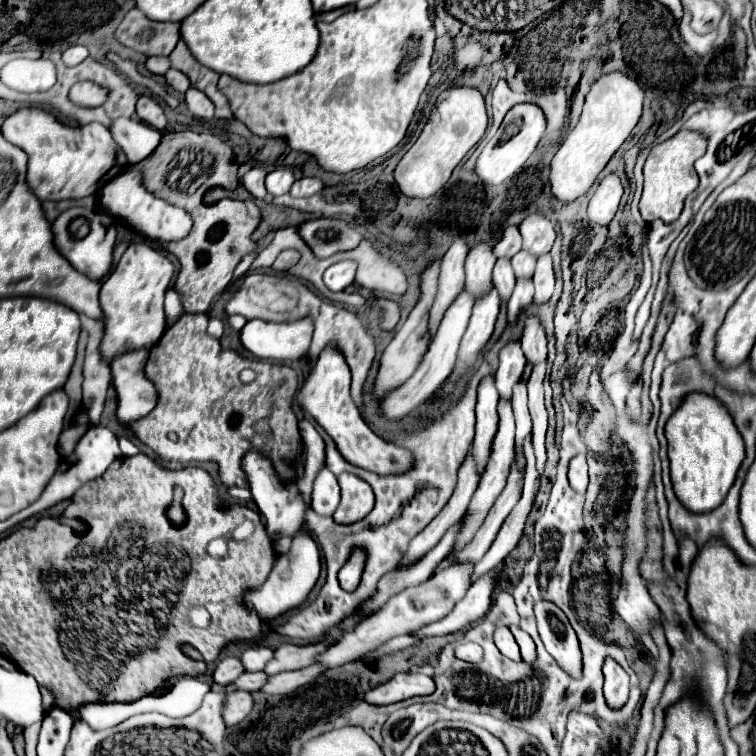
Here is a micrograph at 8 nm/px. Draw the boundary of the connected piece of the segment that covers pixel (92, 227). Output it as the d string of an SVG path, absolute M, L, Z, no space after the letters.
M70 208L62 212L54 224L54 242L60 254L84 276L100 282L112 270L112 252L116 244L116 222L110 214L100 214L88 208Z

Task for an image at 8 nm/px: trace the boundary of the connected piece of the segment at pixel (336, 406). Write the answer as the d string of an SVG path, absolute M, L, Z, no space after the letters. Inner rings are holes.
M324 350L326 356L320 354L320 360L316 362L316 368L306 378L304 386L298 392L298 404L306 408L306 412L312 414L312 418L332 436L342 456L366 470L388 474L388 472L406 472L412 468L412 456L404 452L404 448L398 448L394 444L388 444L384 438L372 432L372 428L362 420L362 414L354 400L350 398L350 372L348 364L344 364L344 356L332 350Z

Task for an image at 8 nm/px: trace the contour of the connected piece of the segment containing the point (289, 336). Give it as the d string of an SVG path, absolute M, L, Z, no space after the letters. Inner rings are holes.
M248 320L240 330L242 346L262 360L300 360L304 352L308 352L312 340L312 320L296 320L296 322L266 322L266 320Z

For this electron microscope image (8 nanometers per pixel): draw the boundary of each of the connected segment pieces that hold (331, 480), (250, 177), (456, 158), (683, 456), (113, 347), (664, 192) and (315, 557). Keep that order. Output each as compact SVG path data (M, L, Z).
M322 468L314 480L314 492L312 492L312 508L322 516L332 516L336 506L340 502L340 486L336 476L328 472L328 468Z
M254 166L254 168L250 168L250 170L244 174L242 184L244 184L244 186L246 186L258 200L264 200L264 196L266 196L264 178L266 178L266 172L264 172L262 168Z
M450 86L446 88L436 102L436 108L430 114L428 124L424 126L418 140L402 156L394 170L396 184L400 192L414 198L428 198L436 194L450 178L452 170L468 154L468 150L478 144L488 124L484 96L472 86Z
M690 392L666 422L670 476L676 496L692 512L716 508L734 484L736 472L746 456L744 440L728 408L704 392Z
M144 242L128 246L116 270L110 274L100 290L100 304L106 314L106 328L100 350L106 362L126 350L152 348L160 340L166 326L164 294L170 286L172 276L174 264L168 260L166 254Z
M680 130L676 136L650 148L650 154L644 164L644 192L640 198L640 214L646 222L660 218L670 224L680 216L684 198L696 190L698 176L694 170L694 162L696 158L704 156L706 144L708 138L702 132Z
M311 535L298 536L294 538L290 552L280 556L280 560L276 562L276 572L272 572L266 578L266 582L259 588L253 589L251 592L249 590L245 592L244 604L256 611L260 622L270 624L278 616L298 608L308 598L308 594L312 592L318 578L320 578L320 550L318 550L318 544Z

